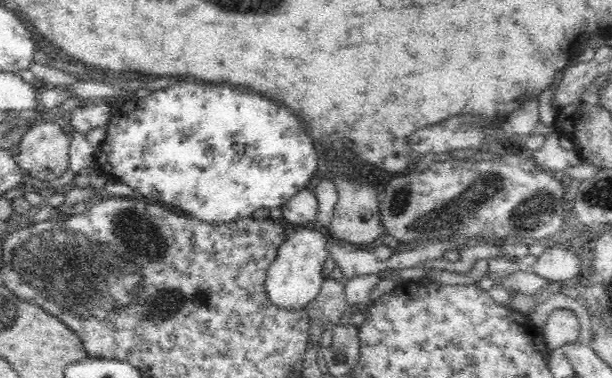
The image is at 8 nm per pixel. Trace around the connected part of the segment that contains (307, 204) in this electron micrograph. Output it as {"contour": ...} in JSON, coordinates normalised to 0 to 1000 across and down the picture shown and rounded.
{"contour":[[[497,497],[474,526],[461,553],[461,587],[475,598],[503,598],[518,582],[520,526],[513,516],[515,505]]]}

